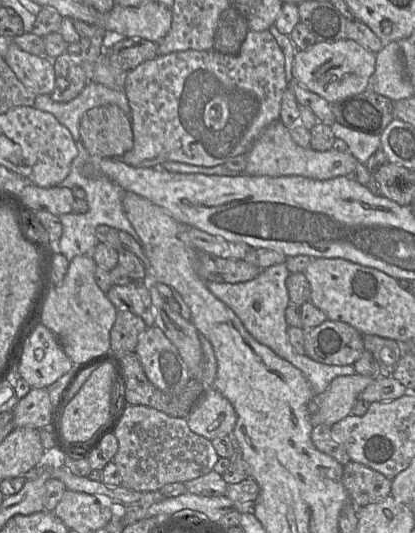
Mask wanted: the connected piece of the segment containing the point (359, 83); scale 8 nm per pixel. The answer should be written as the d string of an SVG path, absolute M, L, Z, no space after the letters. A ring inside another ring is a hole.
M345 38L333 42L316 42L306 50L296 51L292 80L329 103L334 103L364 92L375 67L376 55L353 40Z

